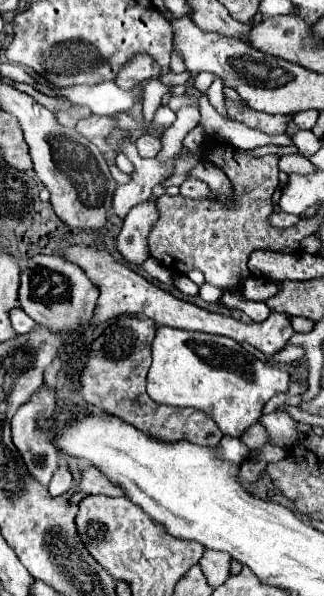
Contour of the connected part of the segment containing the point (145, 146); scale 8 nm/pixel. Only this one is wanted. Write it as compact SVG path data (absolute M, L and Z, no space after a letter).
M144 133L136 139L136 147L138 147L138 153L144 157L144 159L150 159L150 157L156 157L158 151L162 149L162 143L158 137L154 137L150 133Z

